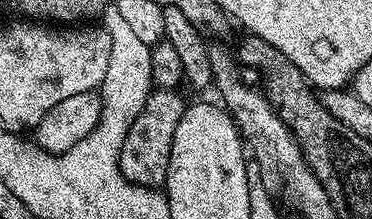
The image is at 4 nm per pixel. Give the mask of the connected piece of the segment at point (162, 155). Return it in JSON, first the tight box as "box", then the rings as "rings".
{"box":[119,89,187,189],"rings":[[[165,89],[150,91],[139,117],[135,117],[123,141],[123,149],[119,153],[119,169],[121,176],[128,183],[157,189],[165,182],[171,157],[171,141],[175,137],[175,125],[179,125],[179,117],[183,117],[187,106],[186,100],[169,99],[169,95],[170,92]]]}

